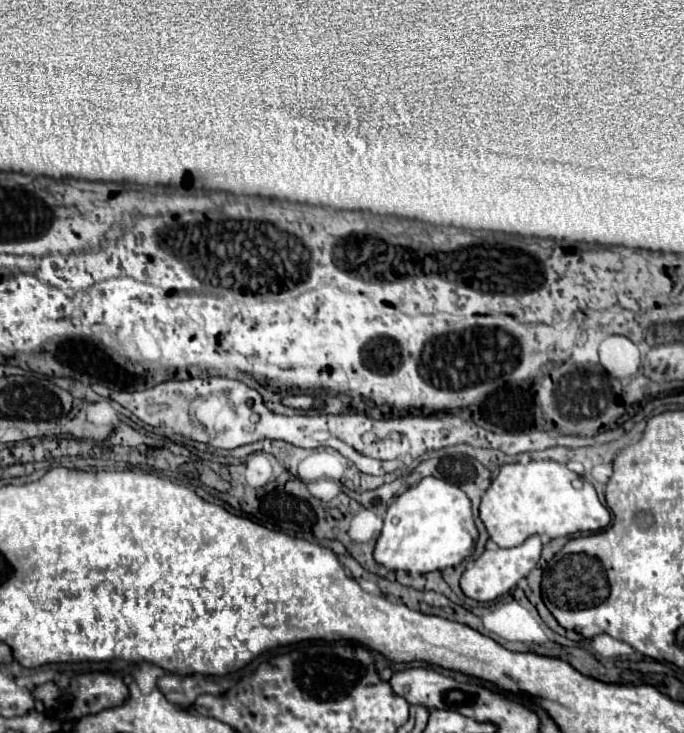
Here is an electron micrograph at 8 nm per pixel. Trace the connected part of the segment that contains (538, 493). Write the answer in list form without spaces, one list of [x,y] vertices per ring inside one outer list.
[[[554,460],[500,466],[492,486],[484,492],[480,518],[490,538],[500,548],[518,546],[534,534],[558,538],[578,532],[598,532],[610,524],[610,512],[598,500],[594,486],[586,478],[568,470],[566,464]]]

